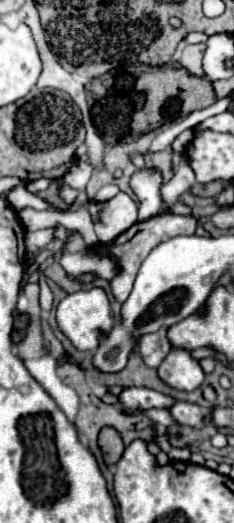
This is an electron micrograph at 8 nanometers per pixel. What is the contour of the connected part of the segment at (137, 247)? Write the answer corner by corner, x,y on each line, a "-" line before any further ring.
162,213
162,215
156,215
148,221
142,221
142,223
136,223
132,229
128,229
126,233
122,233
112,245
108,247
100,247
102,251
110,253
118,265
120,265
120,273
112,279
112,295
116,297
116,301
120,299
126,299
132,291
132,285
134,285
134,277
136,277
136,267
142,265
142,261
148,257
148,253
160,245
162,241
168,241
172,239
172,235
192,235
194,229
196,229
196,219
194,217
180,217
180,215
172,215
172,213

